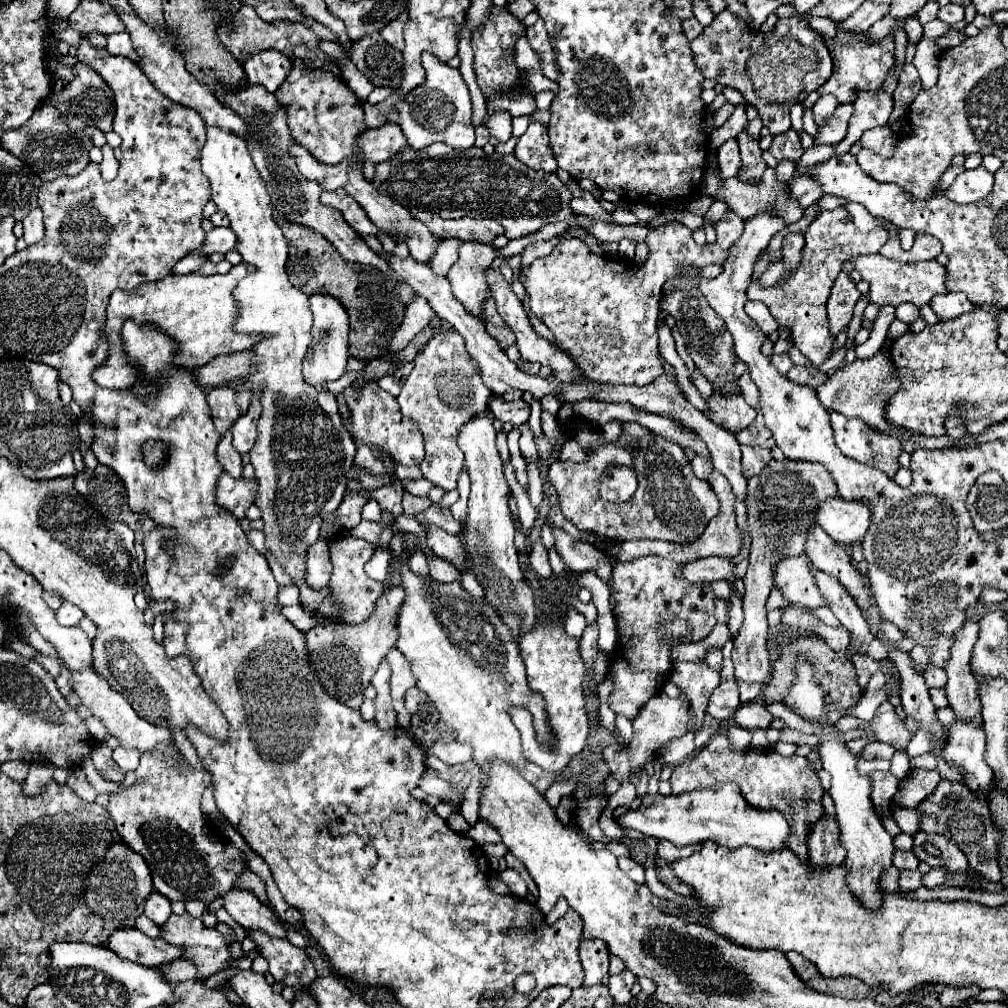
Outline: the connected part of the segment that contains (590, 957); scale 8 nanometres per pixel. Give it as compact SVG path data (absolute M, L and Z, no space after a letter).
M582 940L580 944L580 962L584 968L584 982L582 986L596 986L608 976L608 948L602 940Z

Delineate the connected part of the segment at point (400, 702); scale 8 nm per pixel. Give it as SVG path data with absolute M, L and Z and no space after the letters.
M396 648L390 650L386 658L390 660L390 668L392 668L390 688L392 688L394 710L398 714L398 726L400 728L408 728L410 726L410 720L408 720L408 712L404 708L404 694L412 686L416 686L416 678L412 674L412 668L406 658L404 658L404 654L400 654Z

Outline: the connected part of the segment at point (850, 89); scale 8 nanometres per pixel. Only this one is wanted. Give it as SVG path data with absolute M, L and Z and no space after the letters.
M840 22L836 24L836 36L834 38L826 38L824 42L830 50L830 56L834 60L834 72L830 76L830 80L818 90L820 96L832 94L838 98L840 104L846 102L854 102L860 90L876 90L880 88L880 84L886 80L888 70L894 64L894 36L888 34L882 42L874 42L868 38L866 32L850 32L844 30L840 26Z

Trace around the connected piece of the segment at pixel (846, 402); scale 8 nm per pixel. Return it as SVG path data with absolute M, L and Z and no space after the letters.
M878 352L874 358L870 360L856 360L852 364L848 364L846 368L834 372L832 376L828 376L828 380L824 384L820 384L820 388L816 388L820 402L824 404L826 410L836 410L844 416L856 416L860 420L864 420L868 426L874 426L880 432L890 432L890 434L904 434L907 440L910 440L916 433L912 433L904 428L892 426L884 412L886 412L886 402L890 402L890 398L900 390L900 380L896 376L896 370L890 362L890 356Z

